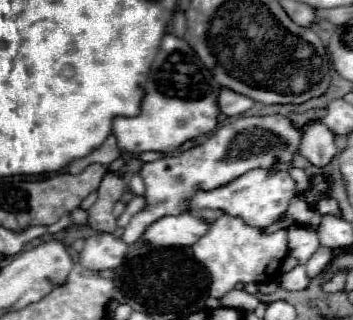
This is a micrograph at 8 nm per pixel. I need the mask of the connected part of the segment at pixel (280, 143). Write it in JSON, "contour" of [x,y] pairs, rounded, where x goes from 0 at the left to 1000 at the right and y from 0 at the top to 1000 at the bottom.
{"contour":[[[799,356],[691,363],[691,369],[663,375],[657,388],[618,400],[601,425],[584,431],[584,444],[504,488],[453,494],[442,506],[408,513],[408,525],[397,531],[397,550],[408,556],[408,575],[414,575],[414,606],[408,606],[414,650],[380,669],[363,706],[346,713],[346,731],[340,731],[346,756],[380,763],[402,744],[408,719],[448,681],[533,656],[533,638],[521,638],[521,625],[533,625],[533,613],[544,613],[555,588],[578,588],[578,594],[623,588],[703,531],[720,531],[720,525],[771,531],[782,506],[822,513],[833,488],[850,475],[850,438],[873,394],[878,381],[867,381],[861,394],[833,394]]]}

